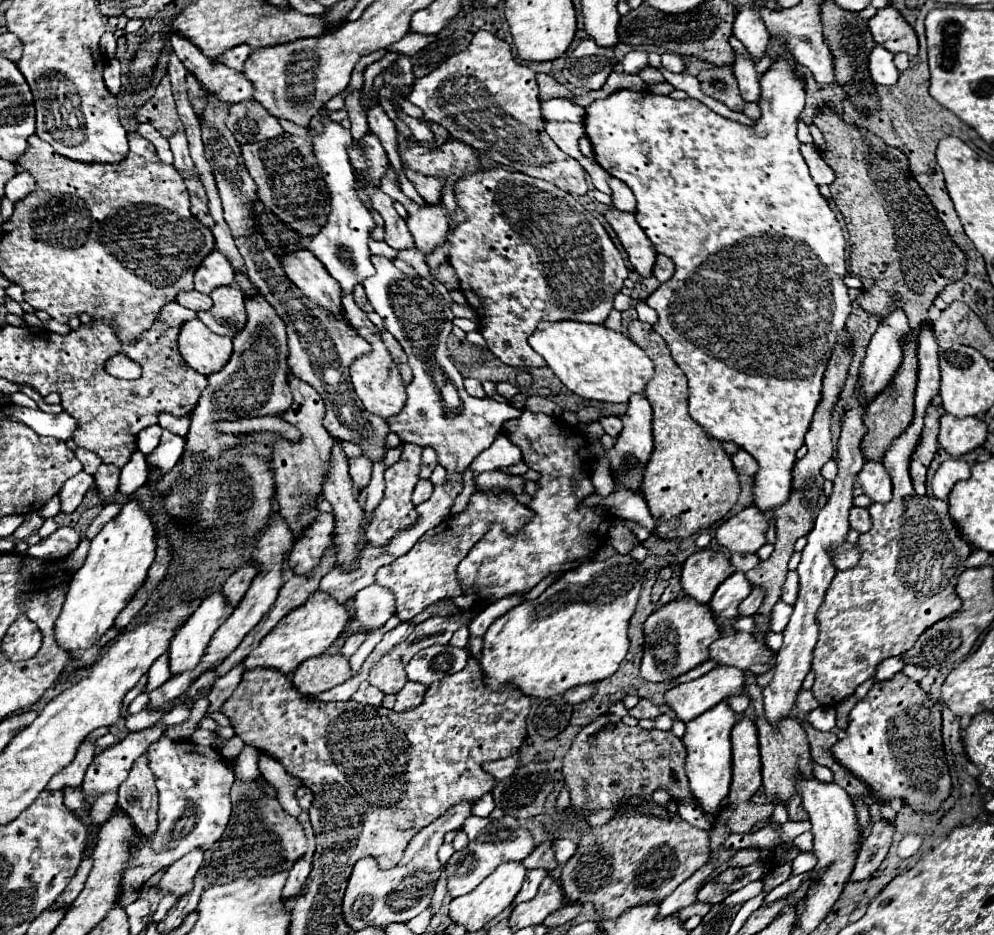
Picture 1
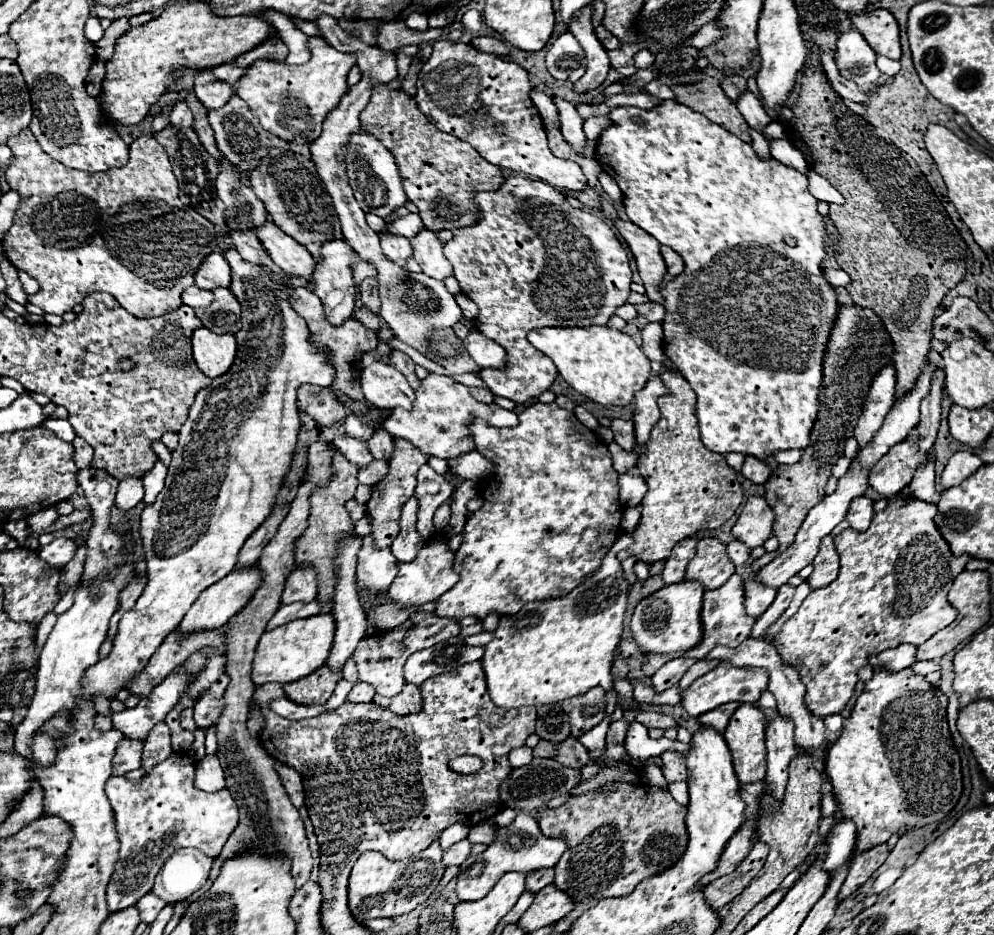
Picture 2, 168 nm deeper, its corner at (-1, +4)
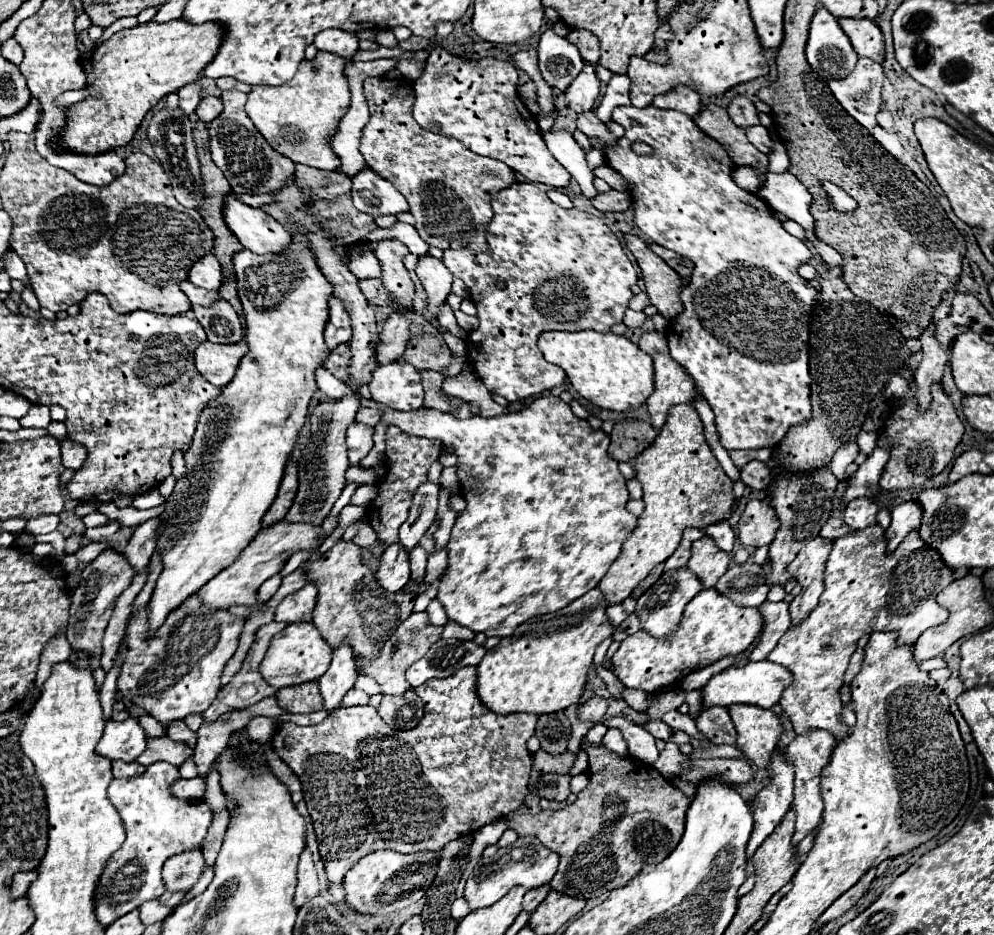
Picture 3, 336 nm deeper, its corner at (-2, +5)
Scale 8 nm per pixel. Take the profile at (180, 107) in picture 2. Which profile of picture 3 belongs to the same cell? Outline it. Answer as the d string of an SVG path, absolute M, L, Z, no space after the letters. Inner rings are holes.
M197 81L197 83L193 83L193 85L181 87L181 89L177 91L177 95L179 95L179 107L183 109L183 113L185 113L185 115L191 115L191 113L197 109L199 101L201 101L201 83Z

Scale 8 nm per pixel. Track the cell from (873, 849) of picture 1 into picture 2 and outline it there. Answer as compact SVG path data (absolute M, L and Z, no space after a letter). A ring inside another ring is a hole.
M882 844L882 846L876 846L876 848L868 850L868 852L862 852L862 856L854 858L854 862L850 866L850 872L848 872L844 884L842 884L840 892L838 892L838 900L844 900L852 892L856 892L884 864L888 854L890 854L888 846Z

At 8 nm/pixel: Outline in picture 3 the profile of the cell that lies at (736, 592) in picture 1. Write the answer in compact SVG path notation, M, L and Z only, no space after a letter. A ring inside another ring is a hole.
M703 589L695 595L695 601L687 605L673 637L655 639L645 631L637 631L635 635L621 641L611 663L615 665L615 675L627 687L643 689L647 693L675 689L679 687L677 683L681 683L681 679L691 671L707 667L725 655L745 651L761 633L761 625L763 619L759 611L737 607L729 597L723 597L717 589Z

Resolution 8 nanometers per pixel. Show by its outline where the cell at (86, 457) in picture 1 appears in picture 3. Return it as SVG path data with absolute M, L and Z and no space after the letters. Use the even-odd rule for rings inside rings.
M63 439L61 441L61 457L63 457L63 465L67 469L79 469L83 465L83 461L87 459L87 449L71 439Z

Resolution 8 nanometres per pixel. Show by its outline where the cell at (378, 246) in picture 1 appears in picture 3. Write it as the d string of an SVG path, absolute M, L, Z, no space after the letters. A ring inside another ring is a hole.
M365 165L351 181L353 205L359 211L371 217L409 211L407 199L395 189L395 185L391 185L391 181L387 181L385 177L379 177L379 173L375 173L375 169L371 169L369 165Z

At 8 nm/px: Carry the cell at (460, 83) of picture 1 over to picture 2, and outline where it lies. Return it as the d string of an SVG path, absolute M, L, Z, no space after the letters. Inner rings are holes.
M436 40L432 56L420 70L416 88L420 112L438 130L468 142L494 166L510 168L572 192L586 188L586 176L580 166L572 160L560 160L550 152L542 118L528 98L528 72L516 62L480 52L472 44Z

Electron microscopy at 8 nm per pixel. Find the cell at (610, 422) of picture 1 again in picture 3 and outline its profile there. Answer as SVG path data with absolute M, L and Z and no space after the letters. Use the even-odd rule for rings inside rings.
M627 419L615 423L609 437L611 437L609 455L615 457L617 461L629 461L637 457L657 437L657 431L647 421Z

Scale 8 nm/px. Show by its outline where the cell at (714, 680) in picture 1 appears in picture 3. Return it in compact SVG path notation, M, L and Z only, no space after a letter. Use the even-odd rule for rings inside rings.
M749 661L747 665L739 665L739 667L729 667L717 675L713 675L707 685L701 689L703 693L703 707L713 707L713 705L721 705L721 707L729 707L733 703L747 703L747 705L757 705L763 709L771 709L779 697L781 691L791 685L791 673L787 669L783 669L781 665L775 665L771 661Z

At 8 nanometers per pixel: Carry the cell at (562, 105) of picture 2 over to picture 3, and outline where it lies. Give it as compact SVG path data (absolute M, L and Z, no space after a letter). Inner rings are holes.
M559 129L559 131L549 131L543 135L547 149L551 151L551 155L565 165L565 169L571 173L571 177L579 183L583 195L587 199L597 195L597 189L593 187L593 171L587 165L585 159L585 149L575 141L573 133Z

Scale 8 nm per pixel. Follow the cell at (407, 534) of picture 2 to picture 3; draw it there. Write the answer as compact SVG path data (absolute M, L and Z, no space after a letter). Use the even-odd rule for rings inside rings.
M401 543L389 545L383 561L375 573L379 585L383 589L387 589L389 593L397 593L401 589L401 585L405 585L409 581L411 575L411 563L409 563L409 553L405 551L405 547Z

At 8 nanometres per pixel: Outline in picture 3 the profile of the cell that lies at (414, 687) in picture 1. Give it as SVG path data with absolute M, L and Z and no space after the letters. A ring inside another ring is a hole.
M409 689L397 697L383 697L377 711L391 729L413 729L423 717L423 703L417 693Z

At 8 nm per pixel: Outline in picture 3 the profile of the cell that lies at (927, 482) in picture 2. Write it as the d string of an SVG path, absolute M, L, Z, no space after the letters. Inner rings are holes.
M903 501L897 507L891 509L891 525L887 527L887 551L895 551L897 545L903 541L903 537L921 525L923 509L917 501Z

